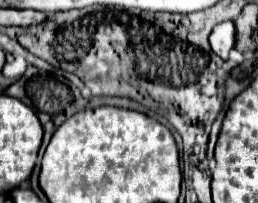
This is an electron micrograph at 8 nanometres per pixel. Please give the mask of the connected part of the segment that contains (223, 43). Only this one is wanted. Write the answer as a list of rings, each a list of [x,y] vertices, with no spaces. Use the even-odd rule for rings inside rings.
[[[222,22],[218,24],[212,34],[210,34],[210,46],[212,50],[222,58],[226,60],[228,58],[228,52],[234,48],[236,44],[236,32],[234,32],[234,22]]]

